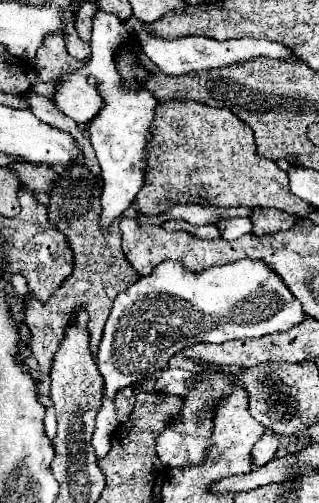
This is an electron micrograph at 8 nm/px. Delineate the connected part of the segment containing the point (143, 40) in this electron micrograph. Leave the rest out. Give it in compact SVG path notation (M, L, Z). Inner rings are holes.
M148 25L142 27L142 31L138 33L138 43L142 47L142 51L146 53L146 57L156 63L164 75L170 77L178 77L178 75L186 75L190 71L208 71L208 69L220 69L220 67L228 67L232 63L246 63L258 57L272 57L272 59L284 59L286 55L292 55L292 51L276 41L268 41L268 39L230 39L230 41L216 41L210 37L180 37L180 39L158 39L158 37L150 37L148 33Z

